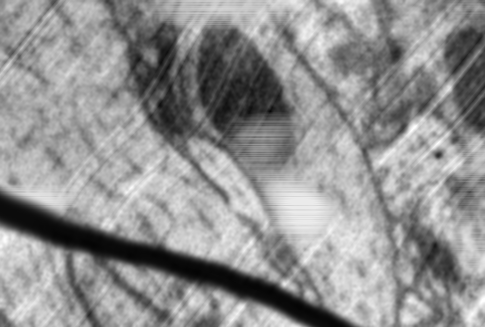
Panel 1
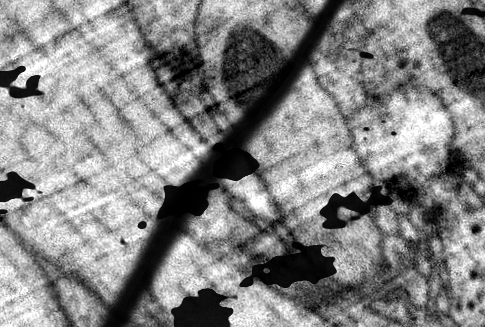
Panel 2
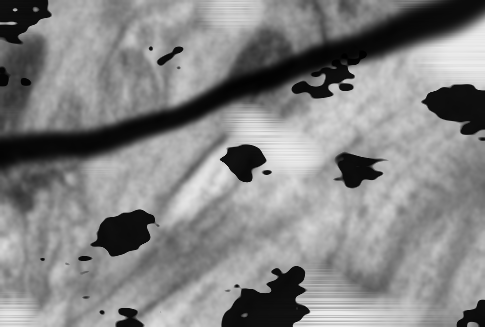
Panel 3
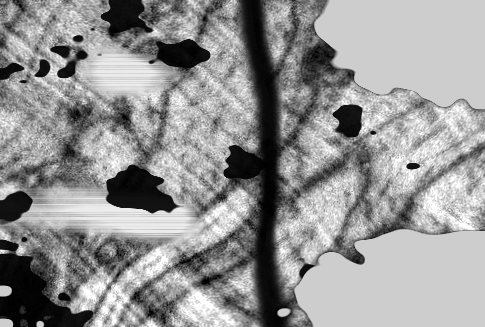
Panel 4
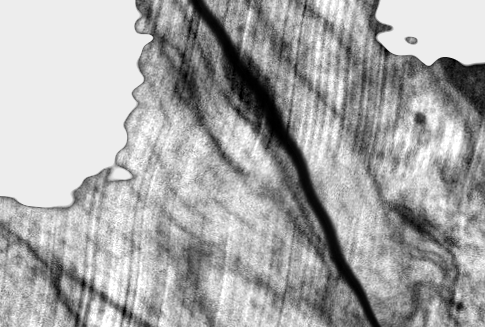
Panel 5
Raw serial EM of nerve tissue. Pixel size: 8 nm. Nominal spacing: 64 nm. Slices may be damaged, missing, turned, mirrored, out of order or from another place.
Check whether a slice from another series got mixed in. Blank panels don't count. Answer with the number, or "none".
none

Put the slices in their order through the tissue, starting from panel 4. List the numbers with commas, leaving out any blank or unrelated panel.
4, 3, 2, 1, 5

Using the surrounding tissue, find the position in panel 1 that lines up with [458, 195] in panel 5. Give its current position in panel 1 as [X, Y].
[464, 202]

